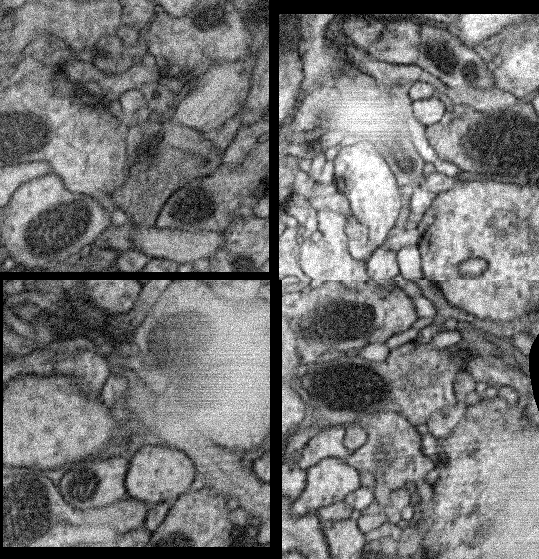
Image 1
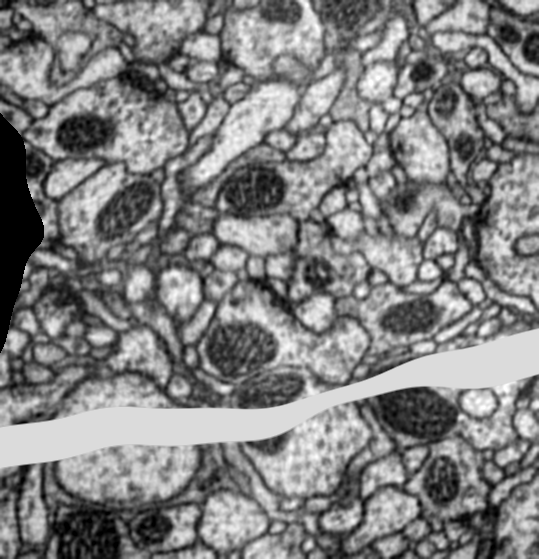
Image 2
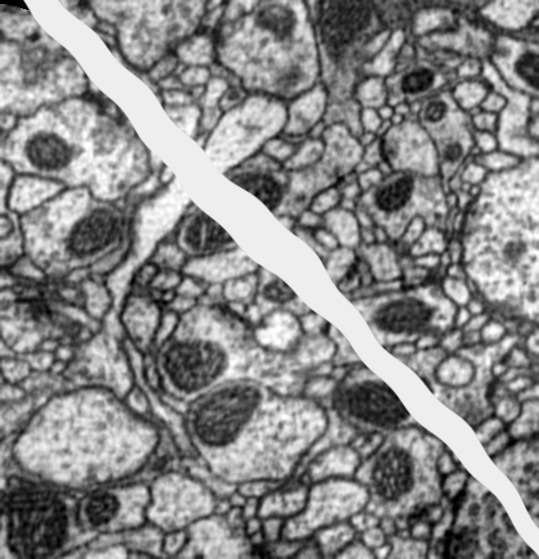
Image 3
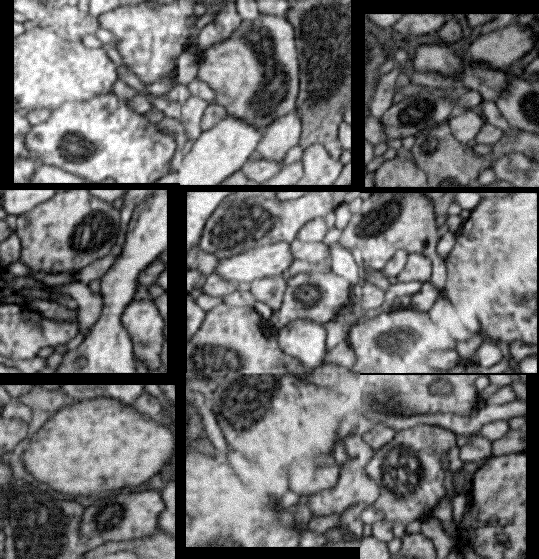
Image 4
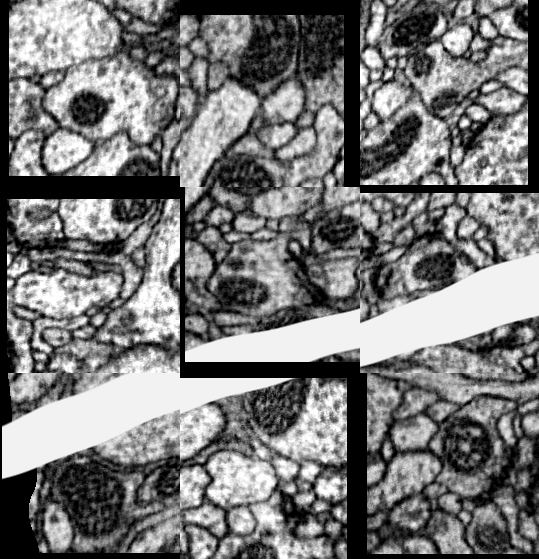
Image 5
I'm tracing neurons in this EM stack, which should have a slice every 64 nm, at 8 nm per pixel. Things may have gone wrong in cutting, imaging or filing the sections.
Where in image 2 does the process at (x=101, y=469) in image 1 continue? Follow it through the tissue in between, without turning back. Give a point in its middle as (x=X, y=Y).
(x=168, y=530)

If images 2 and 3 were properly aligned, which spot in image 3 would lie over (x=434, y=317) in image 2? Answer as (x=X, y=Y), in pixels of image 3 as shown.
(x=417, y=319)

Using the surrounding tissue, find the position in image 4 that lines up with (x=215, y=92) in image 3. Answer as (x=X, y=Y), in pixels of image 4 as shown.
(x=195, y=109)

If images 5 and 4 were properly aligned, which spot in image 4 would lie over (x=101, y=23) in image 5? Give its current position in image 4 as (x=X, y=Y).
(x=97, y=69)

